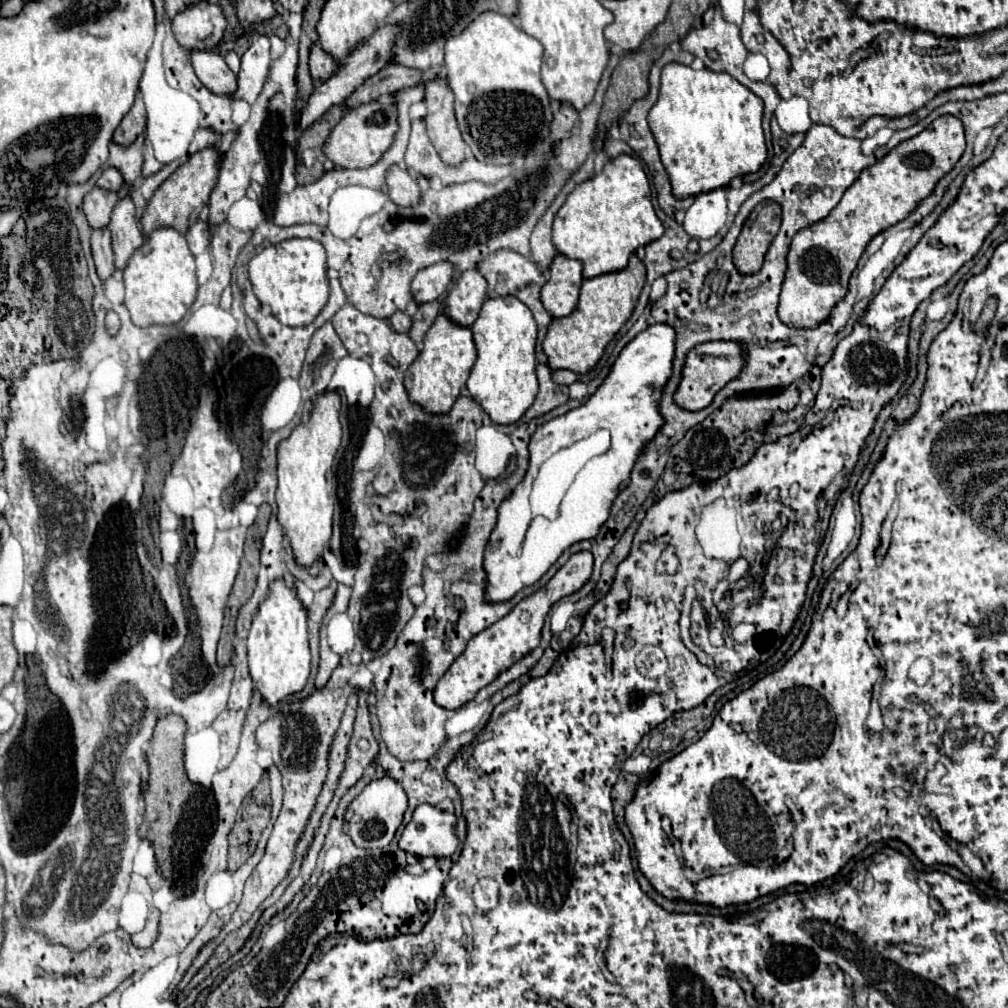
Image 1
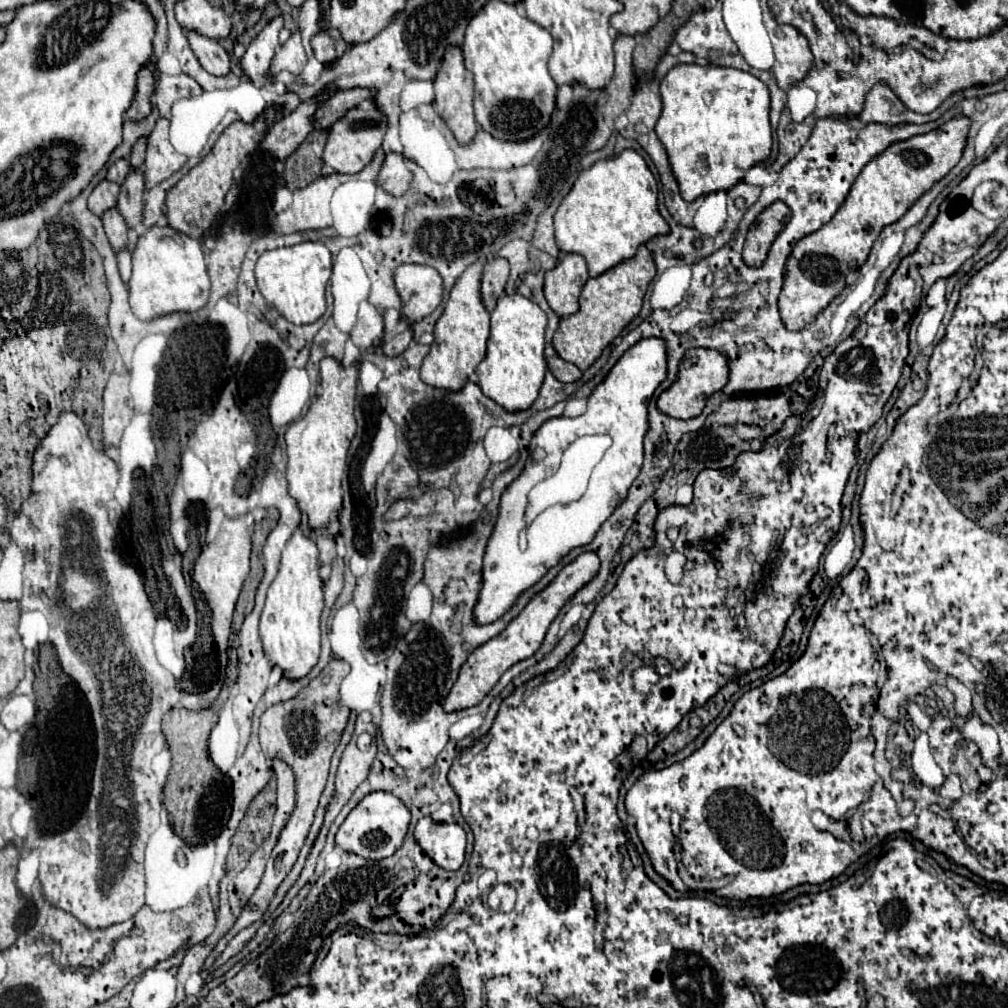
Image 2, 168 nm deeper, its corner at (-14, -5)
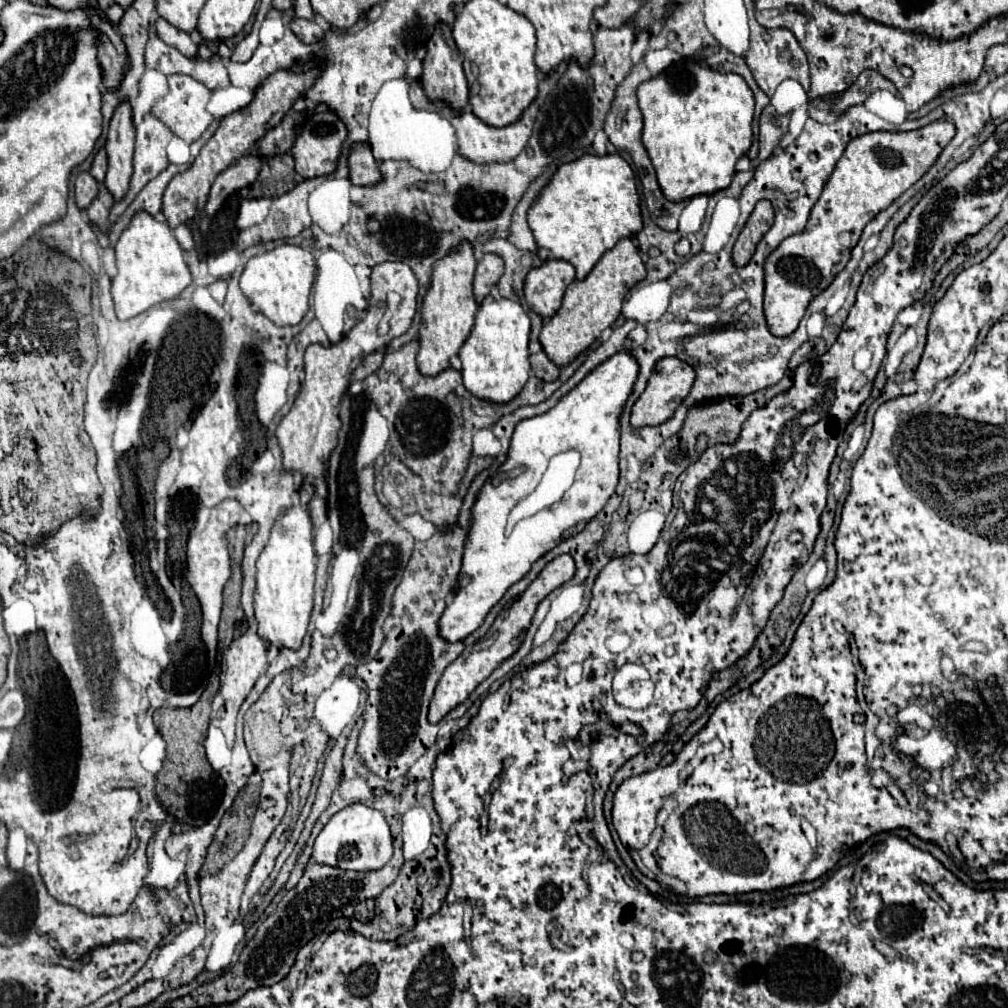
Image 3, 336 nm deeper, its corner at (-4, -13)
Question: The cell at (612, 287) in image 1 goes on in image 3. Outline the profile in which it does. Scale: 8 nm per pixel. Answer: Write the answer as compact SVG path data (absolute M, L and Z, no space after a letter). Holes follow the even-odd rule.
M631 238L619 240L613 250L603 254L603 258L597 262L597 266L589 272L585 280L575 280L573 284L567 286L561 310L545 322L539 334L539 342L547 356L539 352L529 358L533 374L545 382L555 382L559 378L559 368L571 364L581 352L585 352L593 344L595 338L599 338L599 334L605 328L609 328L619 318L627 290L637 282L641 282L643 278L645 278L645 264L641 262L639 250L635 248L633 240Z

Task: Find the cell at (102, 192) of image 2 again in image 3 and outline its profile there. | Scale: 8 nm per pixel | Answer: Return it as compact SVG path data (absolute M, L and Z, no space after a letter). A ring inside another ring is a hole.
M81 172L75 180L75 198L77 198L77 206L81 210L85 210L99 194L99 182L87 174L87 172Z

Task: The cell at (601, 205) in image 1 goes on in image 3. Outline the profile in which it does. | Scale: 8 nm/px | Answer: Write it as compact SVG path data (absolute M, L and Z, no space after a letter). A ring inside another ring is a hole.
M585 154L555 172L527 218L537 244L549 250L551 258L573 264L577 280L583 280L607 250L621 238L631 238L643 228L635 174L619 154Z

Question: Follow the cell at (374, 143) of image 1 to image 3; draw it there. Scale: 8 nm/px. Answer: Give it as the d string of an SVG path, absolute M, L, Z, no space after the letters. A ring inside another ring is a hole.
M315 112L309 116L301 126L299 126L299 136L293 146L293 156L295 156L295 170L304 179L317 178L317 176L327 176L337 170L337 160L343 150L343 142L347 138L349 130L345 122L337 118L335 112Z

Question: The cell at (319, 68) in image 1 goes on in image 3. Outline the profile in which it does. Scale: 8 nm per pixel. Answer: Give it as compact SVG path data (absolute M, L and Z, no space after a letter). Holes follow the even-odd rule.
M293 18L289 28L303 44L315 44L315 42L323 40L323 36L325 36L325 30L319 24L313 24L313 22L301 20L301 18Z

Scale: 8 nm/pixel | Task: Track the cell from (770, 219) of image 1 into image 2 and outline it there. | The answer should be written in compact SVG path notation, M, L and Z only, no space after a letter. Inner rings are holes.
M779 200L773 202L771 206L767 206L757 216L757 220L749 226L745 248L743 248L743 262L747 266L761 266L765 262L773 240L785 228L785 224L789 222L789 216L791 216L791 212L789 212L787 204L783 204Z

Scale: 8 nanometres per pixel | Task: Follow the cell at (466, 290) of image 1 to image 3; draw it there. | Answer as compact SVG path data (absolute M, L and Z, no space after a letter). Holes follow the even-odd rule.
M485 254L485 258L477 264L475 282L473 282L477 304L481 304L489 296L491 288L499 282L501 274L503 274L503 262L501 262L501 258L497 258L495 254Z

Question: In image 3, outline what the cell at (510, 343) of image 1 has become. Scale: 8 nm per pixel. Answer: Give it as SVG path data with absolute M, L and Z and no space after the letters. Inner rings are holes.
M487 296L475 314L475 326L459 350L459 360L463 364L461 376L465 388L487 402L507 404L511 402L529 380L531 364L529 364L529 332L531 320L525 314L519 302Z

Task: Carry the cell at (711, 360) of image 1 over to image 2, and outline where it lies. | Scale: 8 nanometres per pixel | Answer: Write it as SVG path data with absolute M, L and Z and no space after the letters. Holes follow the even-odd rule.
M691 348L687 350L687 354L683 356L683 362L679 364L677 380L659 394L657 408L665 416L683 418L683 420L695 418L701 414L707 396L711 396L713 392L719 392L727 384L727 376L729 376L729 364L721 352L709 350L709 348Z

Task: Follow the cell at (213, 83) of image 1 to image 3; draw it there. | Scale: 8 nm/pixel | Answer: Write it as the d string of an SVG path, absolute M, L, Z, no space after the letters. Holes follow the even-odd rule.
M163 18L153 20L151 26L155 28L157 36L159 36L165 44L177 48L183 56L187 56L187 58L191 58L191 60L197 58L197 44L195 44L195 40L193 40L187 32L177 30L175 26L171 26L171 24L169 24L167 20L163 20Z

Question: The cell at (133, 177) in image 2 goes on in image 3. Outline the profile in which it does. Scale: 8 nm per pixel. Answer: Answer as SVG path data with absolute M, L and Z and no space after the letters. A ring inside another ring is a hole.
M121 104L115 110L115 116L109 124L107 134L107 156L109 170L103 186L111 192L115 202L123 200L129 190L129 182L133 176L133 144L135 144L135 126L131 120L131 106Z

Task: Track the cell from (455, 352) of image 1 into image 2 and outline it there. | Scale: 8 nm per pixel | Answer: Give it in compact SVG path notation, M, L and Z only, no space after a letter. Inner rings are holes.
M473 262L467 266L467 270L463 270L451 288L445 310L435 324L435 340L421 364L421 380L431 386L451 392L461 390L463 384L473 376L477 364L485 358L485 344L489 338L489 312L481 300L481 274L483 262Z

